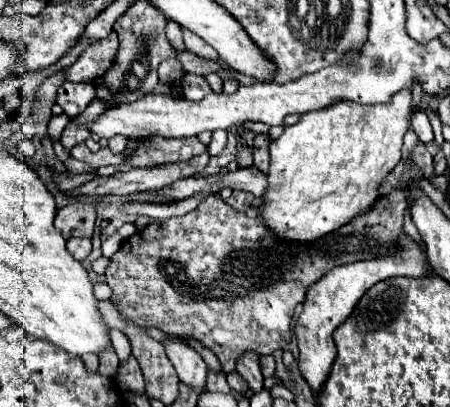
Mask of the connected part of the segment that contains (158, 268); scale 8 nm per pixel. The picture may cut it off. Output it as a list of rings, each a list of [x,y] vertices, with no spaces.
[[[397,187],[393,189],[393,193],[389,193],[373,211],[367,211],[363,215],[357,215],[353,221],[349,221],[347,225],[343,225],[341,229],[337,229],[335,233],[329,233],[325,237],[319,237],[317,241],[311,241],[311,243],[289,243],[289,241],[281,241],[279,237],[275,237],[275,233],[269,233],[269,227],[263,225],[263,221],[259,217],[247,217],[245,213],[239,213],[235,211],[233,207],[229,207],[219,195],[209,195],[207,199],[203,199],[199,203],[197,209],[189,211],[187,215],[181,215],[181,217],[171,217],[171,219],[165,219],[165,221],[153,221],[149,225],[145,225],[143,229],[139,229],[135,235],[131,235],[129,239],[125,239],[119,247],[119,251],[111,257],[111,265],[107,267],[105,271],[105,277],[107,277],[107,283],[109,287],[113,289],[113,303],[119,305],[121,313],[131,317],[137,325],[143,325],[143,327],[159,327],[167,333],[173,333],[177,337],[185,337],[185,339],[195,339],[195,341],[201,341],[207,349],[211,349],[217,359],[221,361],[223,365],[223,371],[225,373],[231,373],[235,371],[235,365],[241,357],[241,353],[245,351],[255,351],[255,353],[261,353],[261,347],[263,347],[263,355],[271,355],[273,351],[277,349],[287,349],[289,341],[291,341],[291,317],[293,317],[293,311],[299,303],[303,303],[305,299],[305,291],[311,283],[319,281],[329,269],[337,267],[337,265],[345,265],[345,263],[353,263],[353,261],[361,261],[361,259],[371,259],[371,257],[379,257],[387,251],[393,249],[393,241],[397,239],[397,235],[403,231],[403,211],[407,207],[407,193],[405,193],[405,187]]]

